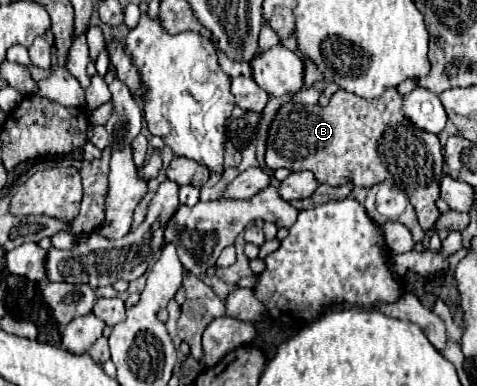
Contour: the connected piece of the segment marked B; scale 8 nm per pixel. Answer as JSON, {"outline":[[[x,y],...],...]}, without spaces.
{"outline":[[[337,89],[327,107],[285,103],[267,139],[267,169],[287,167],[291,171],[313,171],[319,183],[333,187],[353,183],[357,187],[373,187],[391,181],[407,191],[415,207],[423,231],[431,229],[439,219],[435,201],[439,199],[439,183],[443,177],[443,153],[439,137],[417,129],[401,111],[403,95],[387,89],[375,99],[363,99],[355,93]]]}

